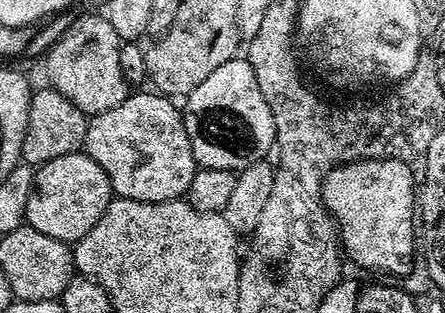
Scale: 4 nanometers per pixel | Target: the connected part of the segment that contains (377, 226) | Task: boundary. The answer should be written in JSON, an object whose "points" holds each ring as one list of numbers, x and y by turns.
{"points":[[356,159,353,163,345,163,332,169,321,181,321,202,327,208,327,214,335,220,338,238,341,240,342,250,359,267,367,271,380,271,383,275,407,275,417,259,417,180,407,163,399,159]]}

